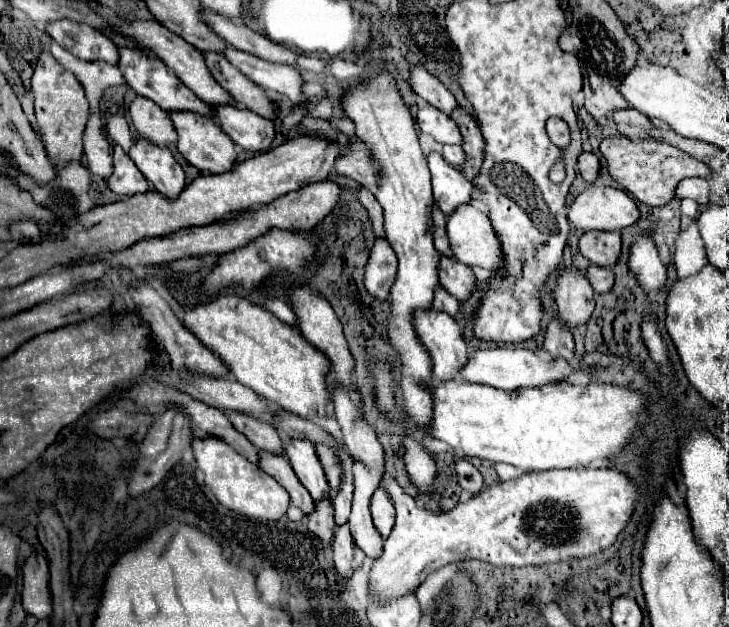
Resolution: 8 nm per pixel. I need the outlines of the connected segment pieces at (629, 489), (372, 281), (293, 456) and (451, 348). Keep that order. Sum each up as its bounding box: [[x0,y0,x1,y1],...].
[[368,467,638,603],[364,237,398,301],[286,439,332,503],[414,311,468,381]]

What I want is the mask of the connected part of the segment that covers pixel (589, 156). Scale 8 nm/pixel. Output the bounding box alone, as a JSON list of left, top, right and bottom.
[578,153,600,183]

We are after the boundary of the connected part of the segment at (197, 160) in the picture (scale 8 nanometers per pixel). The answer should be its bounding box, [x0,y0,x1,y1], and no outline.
[170,111,236,173]

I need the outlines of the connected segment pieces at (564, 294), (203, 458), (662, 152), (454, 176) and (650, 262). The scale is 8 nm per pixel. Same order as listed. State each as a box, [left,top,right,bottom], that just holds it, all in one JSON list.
[[554,271,594,327],[192,437,290,521],[600,137,712,207],[428,151,472,215],[630,235,666,293]]

